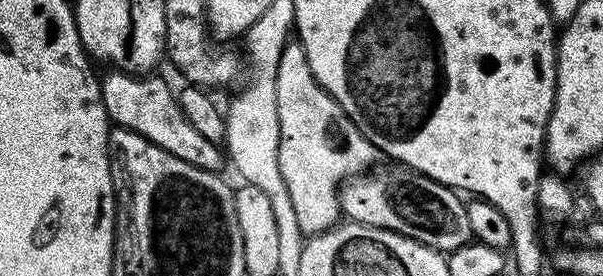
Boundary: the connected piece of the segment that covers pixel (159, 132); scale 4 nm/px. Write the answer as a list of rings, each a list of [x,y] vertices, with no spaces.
[[[111,72],[106,79],[102,79],[103,103],[107,109],[107,117],[116,127],[132,130],[145,140],[165,148],[173,156],[185,160],[185,164],[193,164],[202,170],[222,171],[225,166],[225,154],[218,146],[214,146],[189,120],[185,120],[183,109],[179,103],[176,91],[170,90],[161,79],[156,76],[136,76],[122,72]]]

